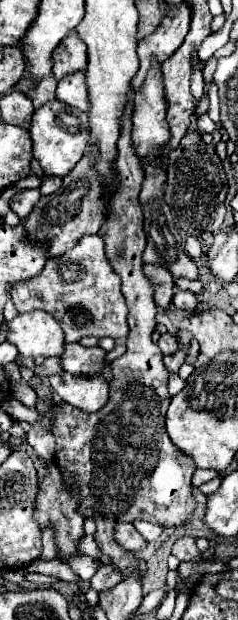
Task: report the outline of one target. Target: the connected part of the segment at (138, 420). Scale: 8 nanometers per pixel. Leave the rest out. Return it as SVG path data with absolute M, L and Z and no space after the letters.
M132 99L128 101L126 109L124 109L124 117L122 117L122 135L118 139L118 157L116 157L116 169L118 169L118 179L120 179L120 189L116 191L116 195L110 201L110 211L106 221L100 227L100 237L104 239L104 251L106 257L112 265L112 269L122 277L122 293L126 297L126 305L128 305L128 327L130 327L130 335L128 335L128 349L122 357L118 357L116 361L112 361L112 381L110 381L110 399L106 403L106 407L102 407L96 413L84 413L80 409L74 409L66 403L56 407L56 413L52 417L52 435L56 437L56 461L60 467L64 467L80 485L82 491L82 503L80 503L80 511L84 517L94 517L96 521L96 543L100 547L100 551L104 555L112 557L112 565L118 567L122 571L124 577L128 577L134 569L142 571L142 579L146 577L146 561L132 557L128 551L124 551L122 547L118 547L118 543L114 543L112 531L116 527L116 523L120 521L136 521L136 519L148 519L150 523L162 525L162 527L174 527L174 525L182 525L184 521L188 521L194 513L196 507L196 499L192 495L192 475L196 471L194 461L188 455L182 455L182 451L178 447L174 447L174 443L170 441L168 433L166 433L166 425L164 425L164 417L166 417L166 409L170 403L170 395L168 395L168 371L162 367L162 351L156 343L152 343L152 333L154 333L154 325L156 325L156 305L154 305L154 297L152 297L152 287L150 281L146 279L144 271L142 271L142 251L144 251L144 243L146 243L146 235L142 231L142 207L138 201L140 189L142 189L142 181L144 181L144 171L138 163L138 159L134 159L134 151L132 151L132 143L130 143L130 109L132 109Z

